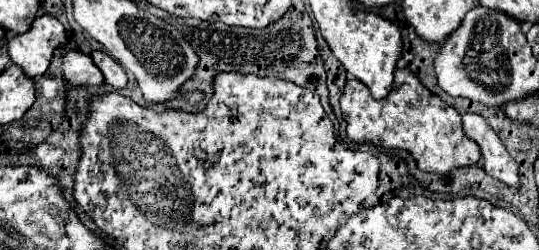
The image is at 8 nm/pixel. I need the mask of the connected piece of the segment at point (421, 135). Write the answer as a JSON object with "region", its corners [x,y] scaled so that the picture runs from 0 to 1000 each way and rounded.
{"region":[[[759,272],[733,280],[733,336],[718,392],[688,392],[681,344],[666,320],[644,320],[633,440],[644,488],[644,544],[655,568],[692,568],[711,592],[748,592],[766,616],[774,664],[788,688],[829,696],[840,672],[885,656],[892,632],[889,576],[859,536],[855,456],[822,408],[811,376],[796,368]]]}

